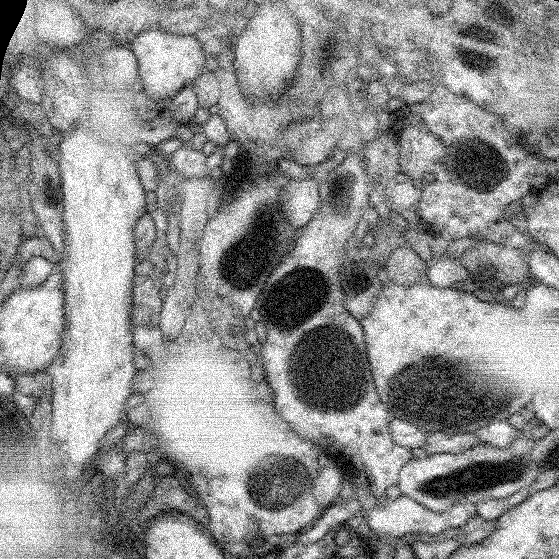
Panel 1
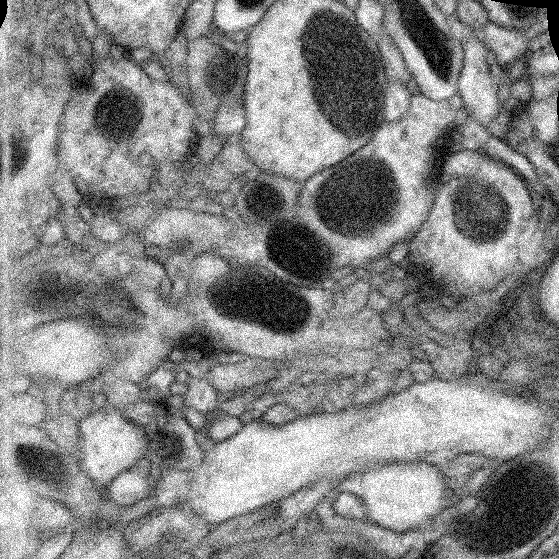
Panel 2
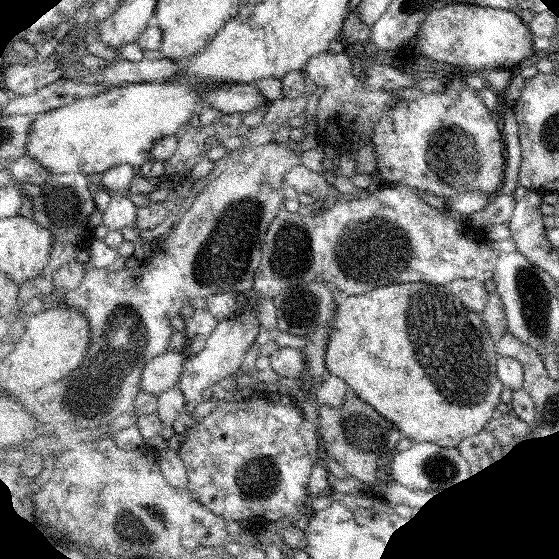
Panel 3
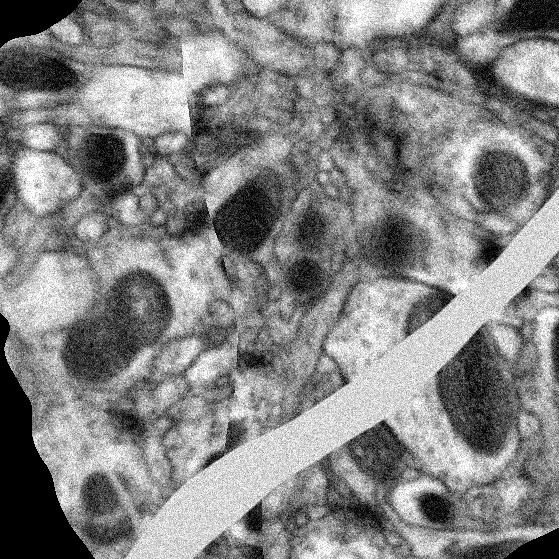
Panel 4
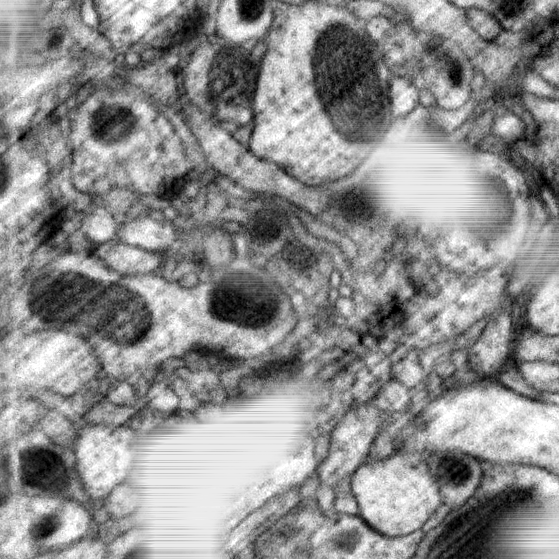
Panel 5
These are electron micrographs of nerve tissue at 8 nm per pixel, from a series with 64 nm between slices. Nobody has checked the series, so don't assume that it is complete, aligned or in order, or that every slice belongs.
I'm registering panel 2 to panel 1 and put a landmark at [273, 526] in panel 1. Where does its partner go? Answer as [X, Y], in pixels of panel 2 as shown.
[525, 205]

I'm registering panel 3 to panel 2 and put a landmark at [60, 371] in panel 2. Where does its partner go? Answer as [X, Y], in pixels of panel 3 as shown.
[39, 332]

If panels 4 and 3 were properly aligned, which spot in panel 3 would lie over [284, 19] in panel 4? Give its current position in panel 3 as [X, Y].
[212, 60]

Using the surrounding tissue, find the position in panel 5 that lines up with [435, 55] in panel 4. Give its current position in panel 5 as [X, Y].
[490, 354]

